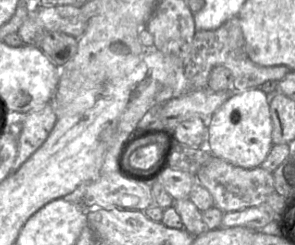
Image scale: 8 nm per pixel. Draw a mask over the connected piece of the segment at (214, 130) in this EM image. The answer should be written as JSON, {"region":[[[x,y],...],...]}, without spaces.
{"region":[[[260,88],[233,92],[224,104],[207,120],[206,148],[213,157],[234,166],[259,167],[272,148],[270,96]]]}

